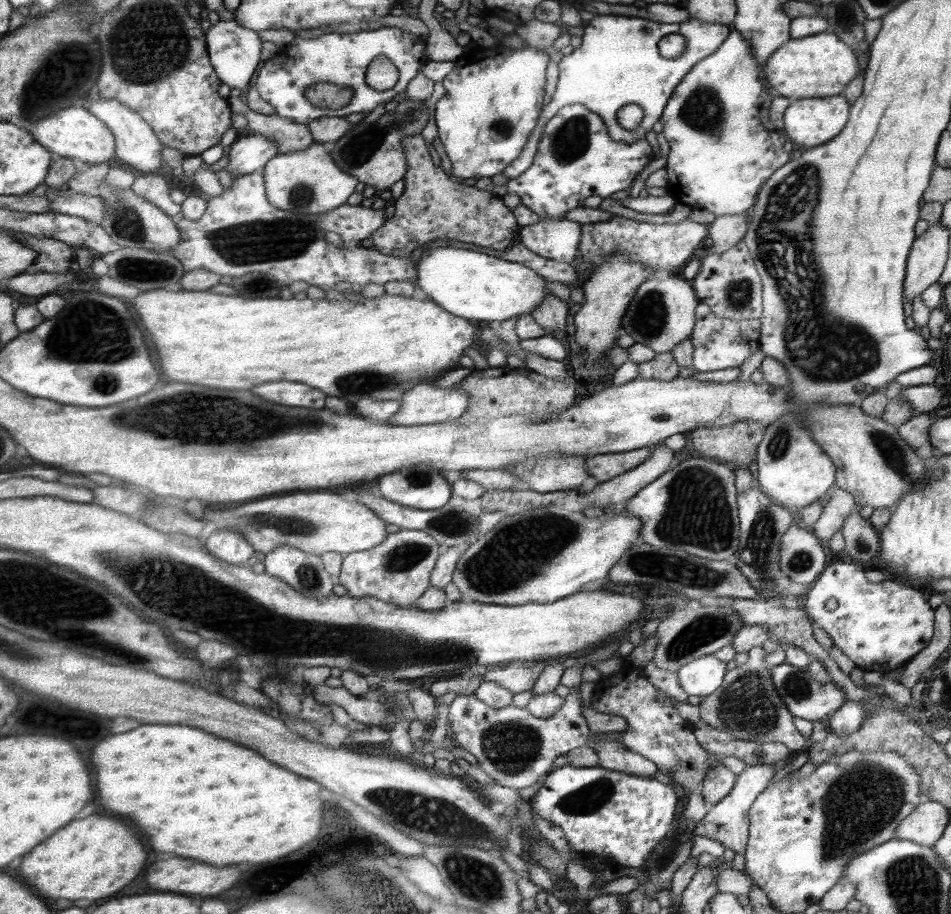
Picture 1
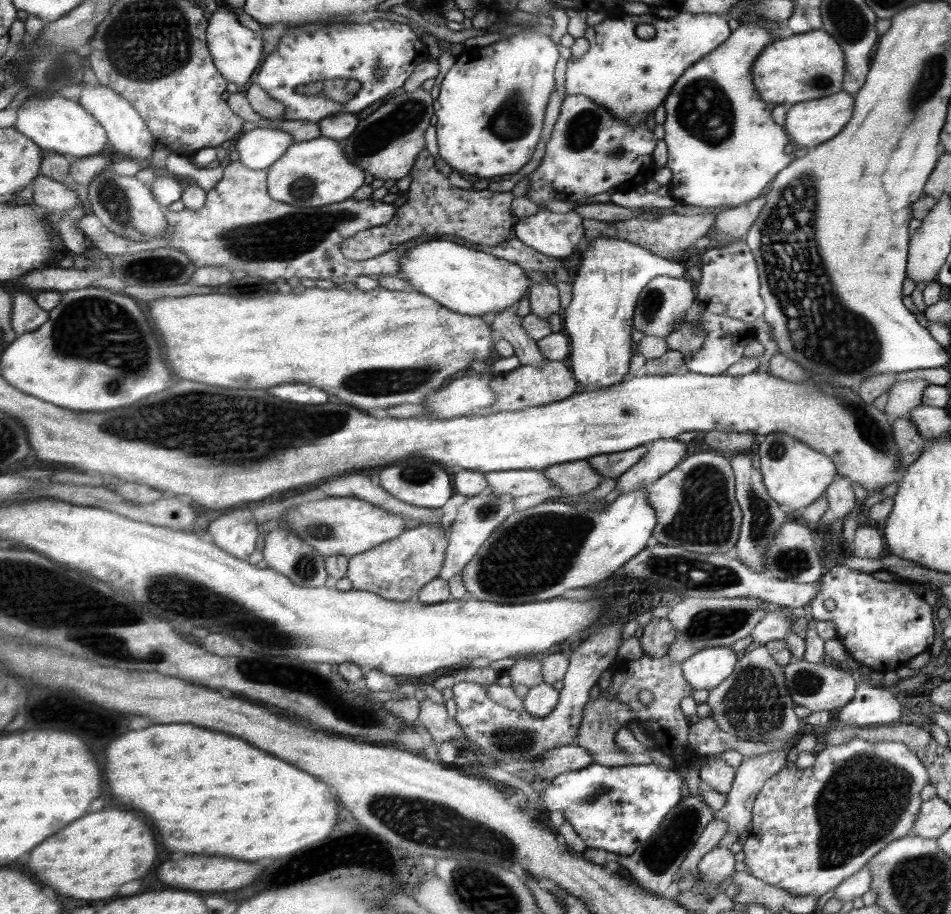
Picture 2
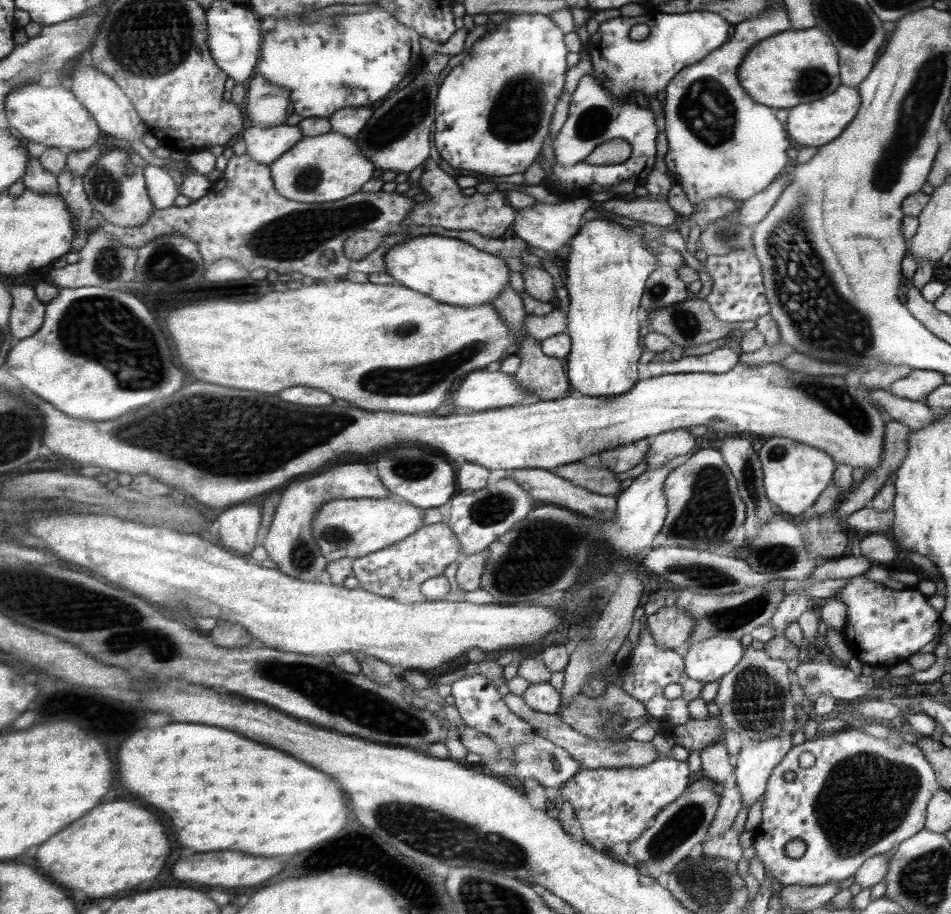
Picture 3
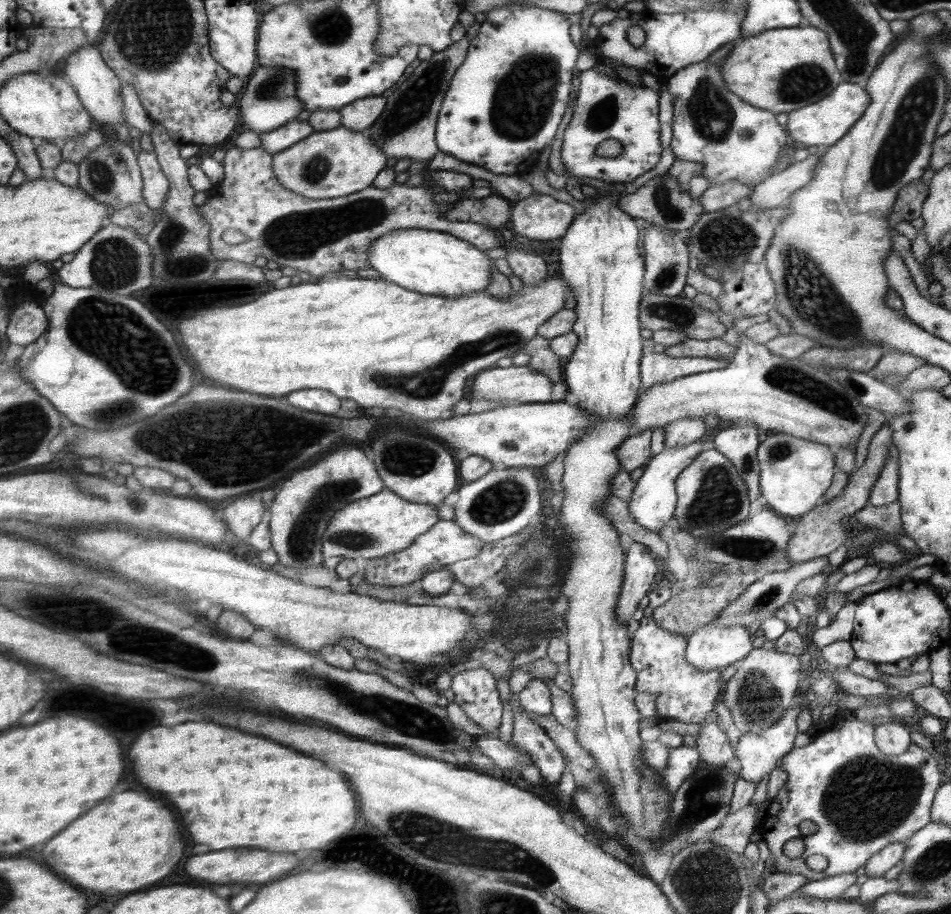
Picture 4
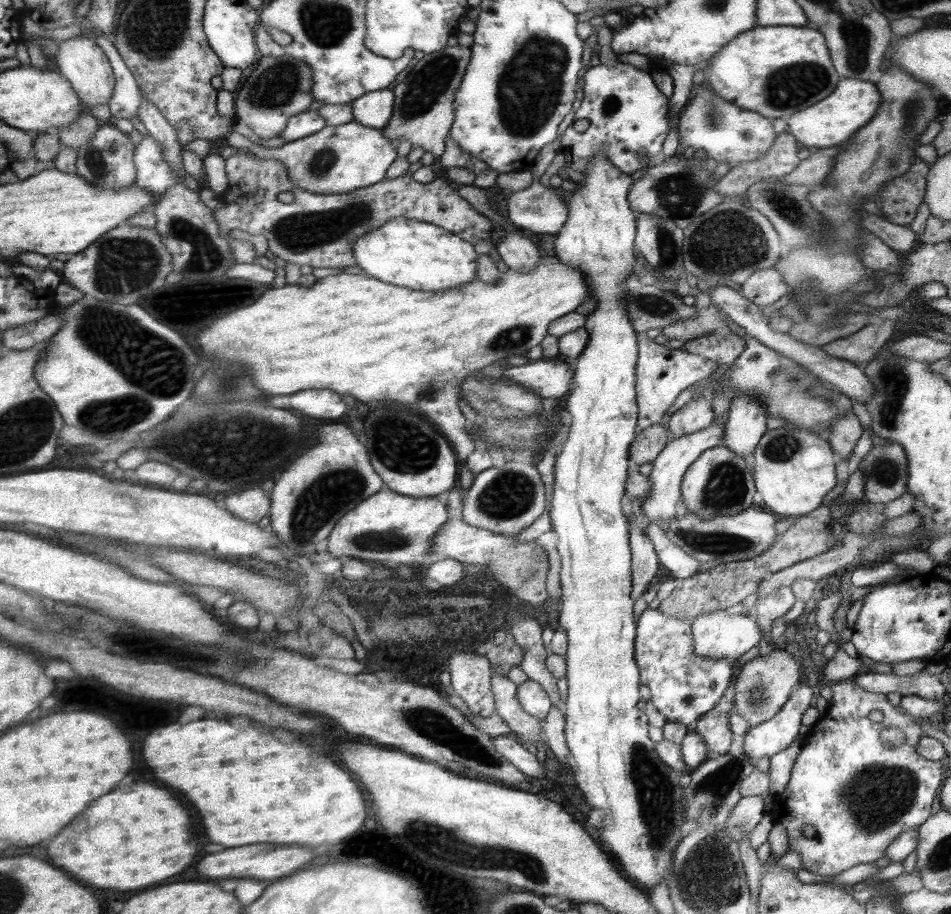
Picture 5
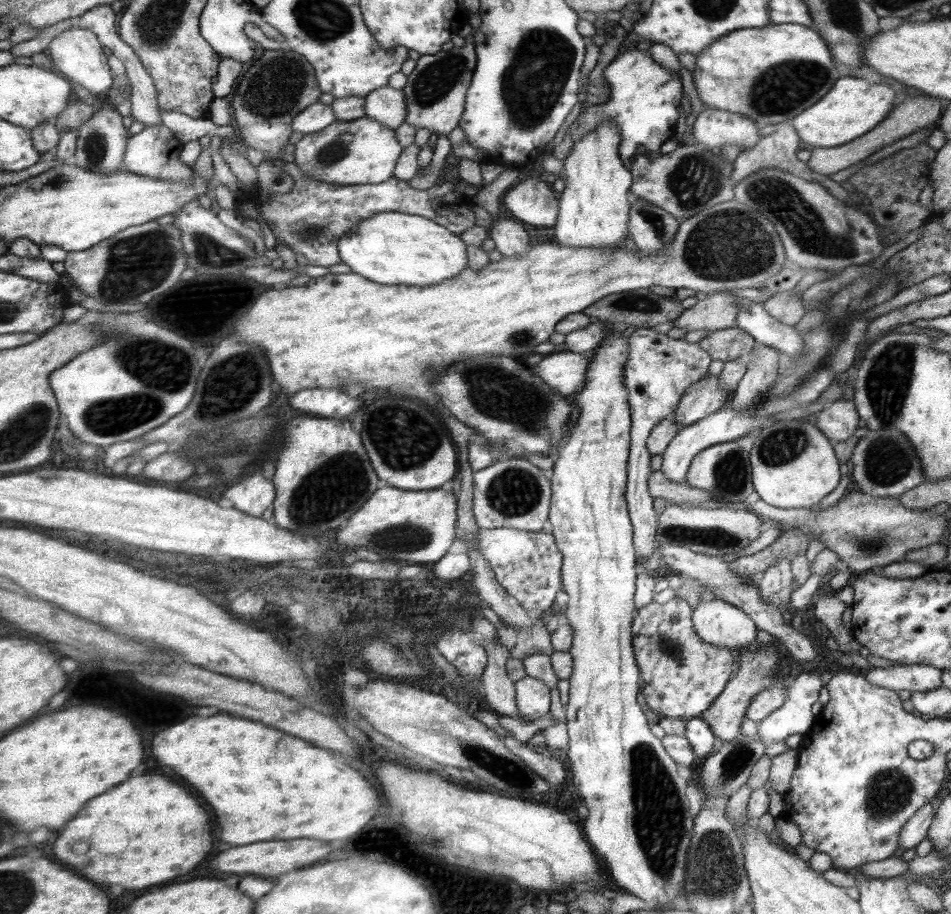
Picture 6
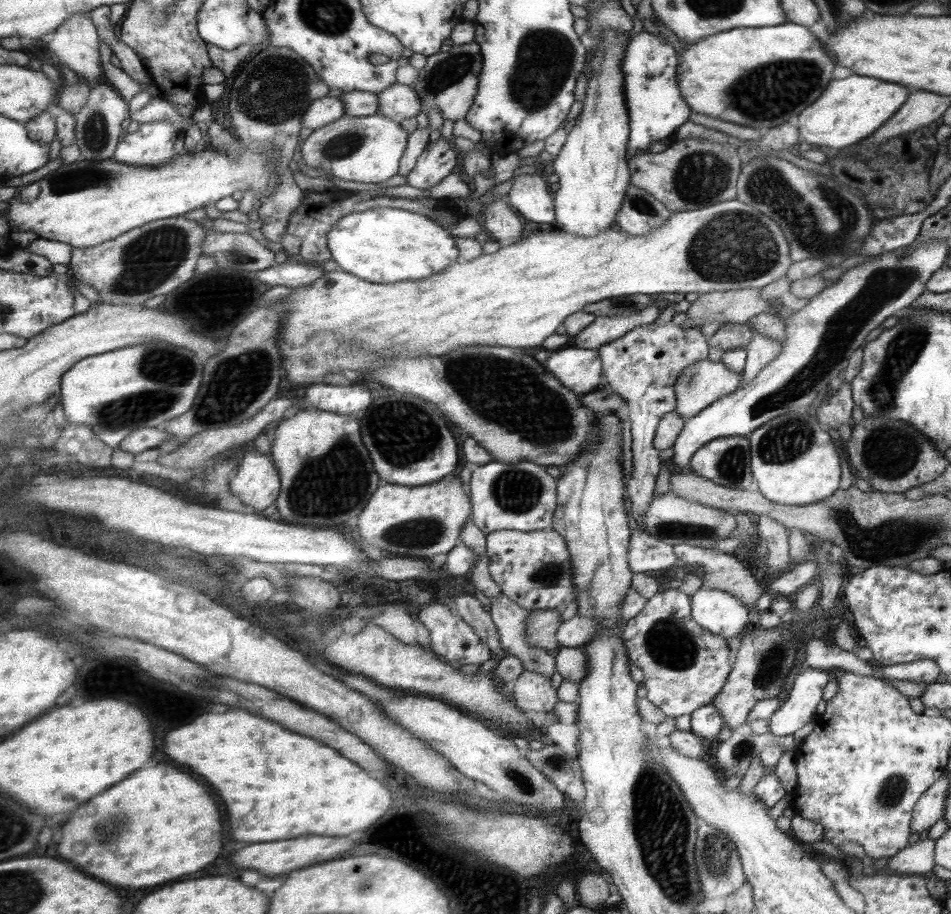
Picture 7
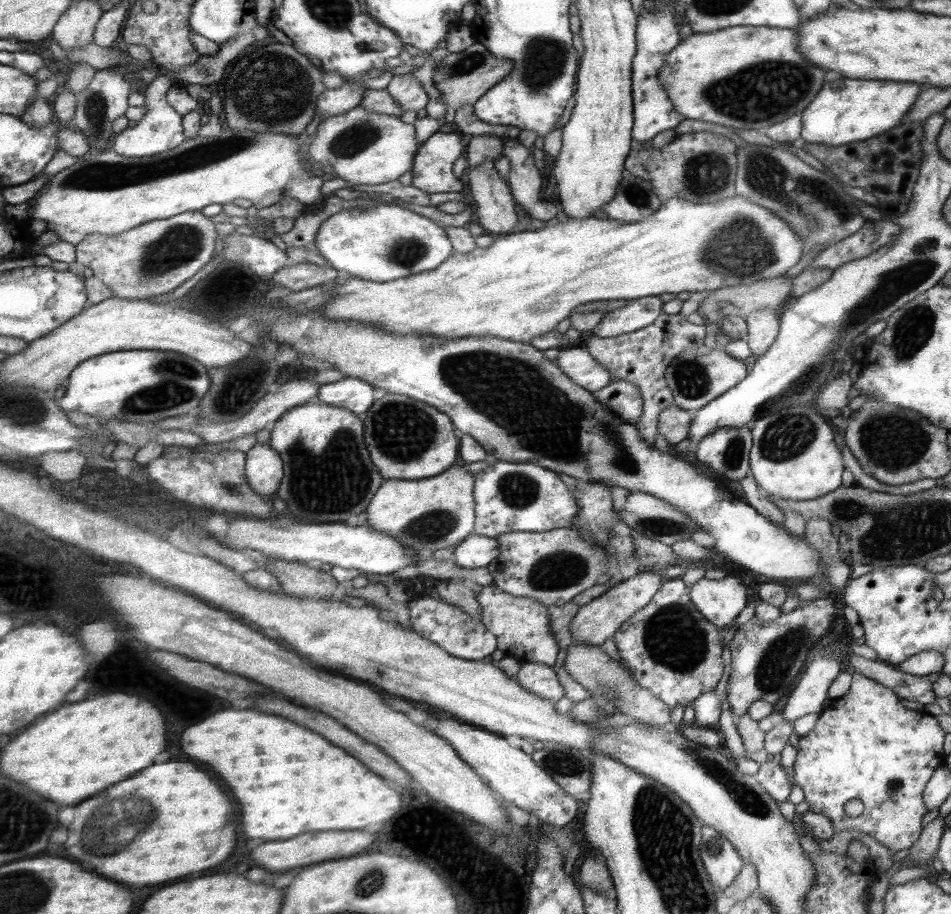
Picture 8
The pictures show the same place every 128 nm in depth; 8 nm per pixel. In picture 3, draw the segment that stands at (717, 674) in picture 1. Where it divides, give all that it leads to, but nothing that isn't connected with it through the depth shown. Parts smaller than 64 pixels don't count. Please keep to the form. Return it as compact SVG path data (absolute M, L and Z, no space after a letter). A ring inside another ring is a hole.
M714 635L706 640L687 643L683 650L689 678L703 684L719 681L736 668L745 656L740 639Z

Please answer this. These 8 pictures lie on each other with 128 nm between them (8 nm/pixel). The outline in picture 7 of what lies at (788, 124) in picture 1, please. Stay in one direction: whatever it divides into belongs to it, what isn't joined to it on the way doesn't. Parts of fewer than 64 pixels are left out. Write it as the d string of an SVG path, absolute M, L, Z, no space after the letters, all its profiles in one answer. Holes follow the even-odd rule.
M848 76L844 80L830 82L830 90L810 106L810 110L804 110L799 114L798 127L801 140L805 140L813 146L830 146L830 148L846 148L854 142L860 142L868 138L874 130L878 130L884 122L890 120L898 112L898 108L906 102L908 90L898 84L864 78L864 76Z

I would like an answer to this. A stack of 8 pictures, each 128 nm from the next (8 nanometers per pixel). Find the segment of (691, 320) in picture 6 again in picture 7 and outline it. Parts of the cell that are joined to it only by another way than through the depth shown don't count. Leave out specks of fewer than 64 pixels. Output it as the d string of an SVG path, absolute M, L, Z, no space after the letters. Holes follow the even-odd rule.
M743 288L701 294L686 313L696 319L697 324L703 320L747 324L750 318L762 312L780 309L779 300L762 299L760 292L761 288Z

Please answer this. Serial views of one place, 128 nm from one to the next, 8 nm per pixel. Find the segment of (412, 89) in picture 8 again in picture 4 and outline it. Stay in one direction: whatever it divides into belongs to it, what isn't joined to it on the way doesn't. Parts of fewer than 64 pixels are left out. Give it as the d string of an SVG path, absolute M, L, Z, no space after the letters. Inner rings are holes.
M382 95L363 98L339 109L342 120L340 125L358 132L365 132L376 122L386 106L386 97Z

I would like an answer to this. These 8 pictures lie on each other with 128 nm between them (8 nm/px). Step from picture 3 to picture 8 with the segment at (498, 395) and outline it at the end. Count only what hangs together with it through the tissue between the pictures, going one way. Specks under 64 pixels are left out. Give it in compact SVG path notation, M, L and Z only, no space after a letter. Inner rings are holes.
M580 346L560 352L555 362L575 383L589 391L598 392L613 381L613 374Z

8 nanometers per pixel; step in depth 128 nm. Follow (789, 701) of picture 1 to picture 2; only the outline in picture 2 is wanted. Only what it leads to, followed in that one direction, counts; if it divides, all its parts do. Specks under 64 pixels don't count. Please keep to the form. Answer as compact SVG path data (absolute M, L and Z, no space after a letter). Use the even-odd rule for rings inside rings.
M795 660L783 667L785 671L785 682L788 684L789 694L793 701L801 707L814 712L822 710L834 710L849 705L856 694L856 680L852 677L851 671L848 674L840 668L832 668L824 663L814 664L804 660Z

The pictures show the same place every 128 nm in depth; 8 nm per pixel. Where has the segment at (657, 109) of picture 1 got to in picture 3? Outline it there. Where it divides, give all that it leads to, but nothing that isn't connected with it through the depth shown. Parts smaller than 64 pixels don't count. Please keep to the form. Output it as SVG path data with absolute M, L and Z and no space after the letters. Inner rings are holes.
M688 12L684 14L644 14L635 17L603 19L598 30L589 36L588 52L593 64L592 77L596 78L610 93L635 101L636 94L642 92L646 98L657 96L670 84L682 69L697 64L720 46L728 42L732 24L714 12ZM646 24L650 34L640 42L630 39L630 27Z

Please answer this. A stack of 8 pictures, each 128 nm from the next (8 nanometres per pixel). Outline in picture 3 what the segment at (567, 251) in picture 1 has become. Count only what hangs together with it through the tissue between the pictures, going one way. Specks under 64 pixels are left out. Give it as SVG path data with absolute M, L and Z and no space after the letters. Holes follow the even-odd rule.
M587 196L556 204L536 202L531 208L522 208L518 212L517 221L514 222L513 236L519 237L531 247L537 247L546 252L558 251L558 248L562 248L568 240L572 241L580 233L582 216L588 208L591 208L592 203L593 201Z

